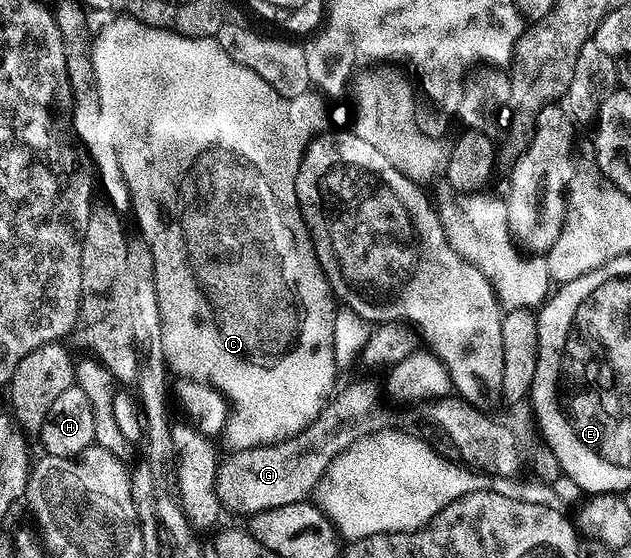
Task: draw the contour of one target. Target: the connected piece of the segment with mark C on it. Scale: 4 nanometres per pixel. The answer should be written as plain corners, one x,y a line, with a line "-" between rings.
112,17
97,35
95,32
90,43
90,55
96,64
94,77
98,98
102,100
102,111
115,126
118,165
130,193
130,211
136,214
136,223
148,242
146,251
152,258
153,281
163,327
164,358
171,370
177,371
177,376
208,383
231,401
226,436
235,450
275,445
281,439
287,439
289,435
308,427
319,417
326,400
333,394
332,386
338,374
334,355
334,321
338,303
322,273
298,205
296,178
304,158
299,156
294,132
290,129
290,113
287,109
276,108
272,91
268,91
268,83
262,81
258,73
240,67
238,61
225,56
215,42
191,39
188,35
179,35
177,31
168,31
165,27
151,27
141,19

